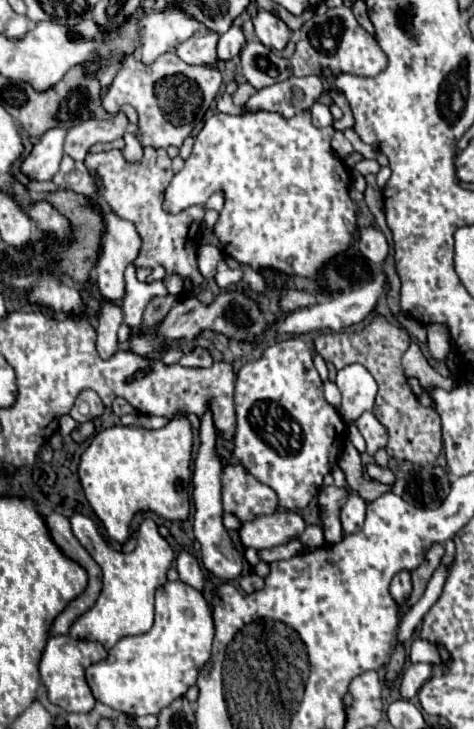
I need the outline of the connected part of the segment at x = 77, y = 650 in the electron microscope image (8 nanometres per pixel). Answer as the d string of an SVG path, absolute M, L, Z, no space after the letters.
M58 634L58 636L50 636L46 650L42 654L40 660L40 676L42 682L48 688L48 698L52 704L60 706L66 712L90 712L94 708L94 696L86 684L84 678L84 670L98 662L104 660L108 656L108 652L104 650L104 646L100 646L98 642L86 642L86 640L74 640L68 634Z

